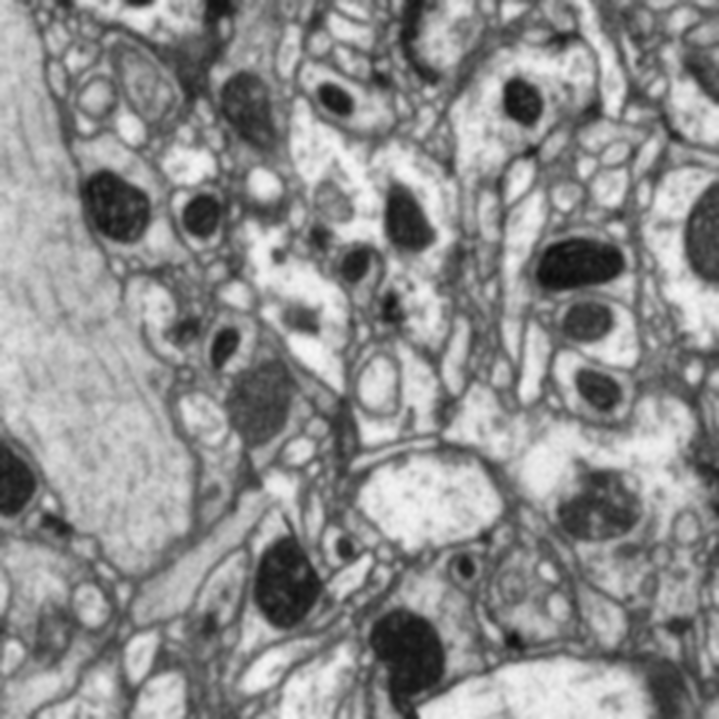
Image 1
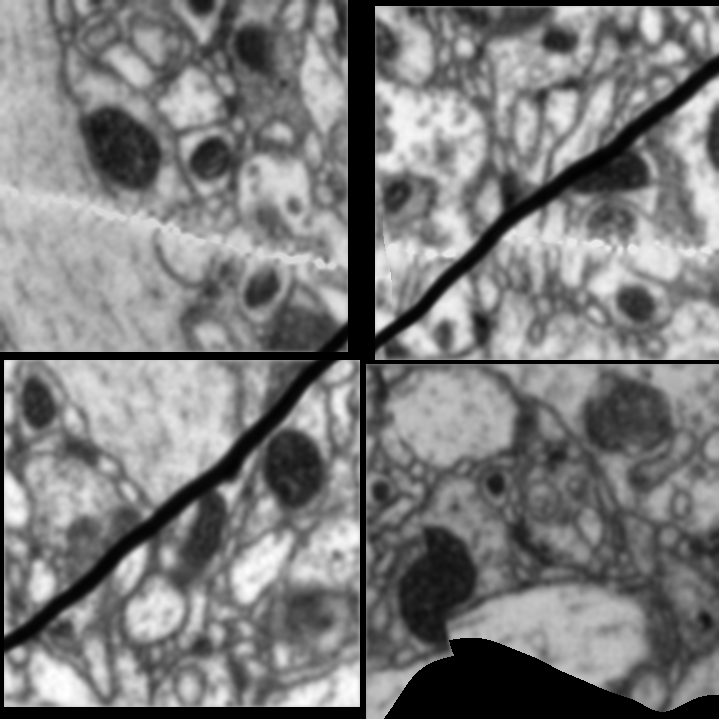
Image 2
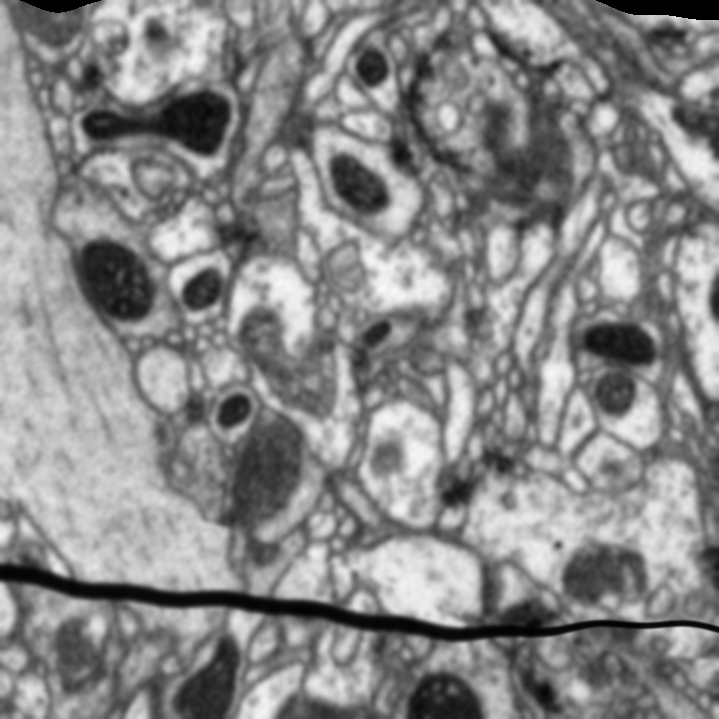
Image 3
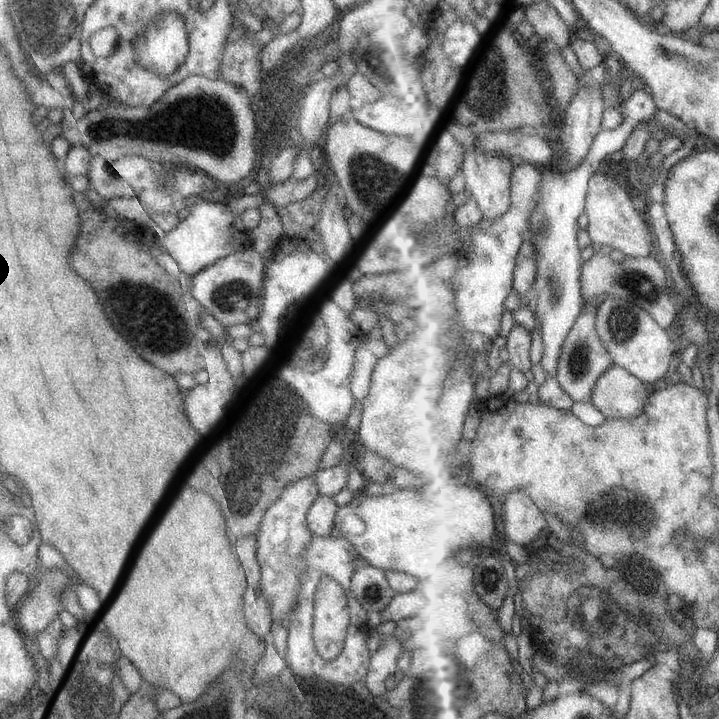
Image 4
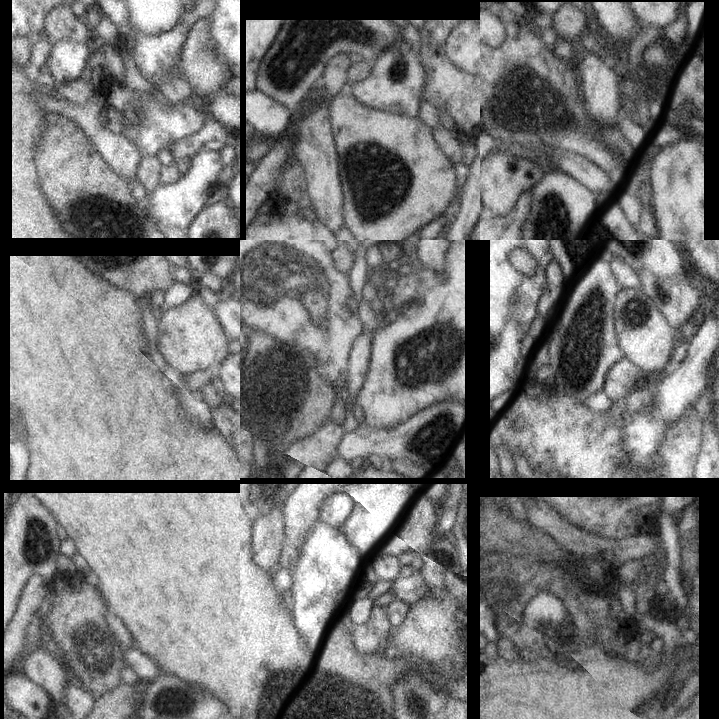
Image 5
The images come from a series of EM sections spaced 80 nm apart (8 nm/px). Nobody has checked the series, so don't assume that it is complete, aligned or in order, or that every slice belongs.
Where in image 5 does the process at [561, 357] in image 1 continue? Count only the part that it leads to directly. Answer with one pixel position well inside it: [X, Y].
[621, 380]

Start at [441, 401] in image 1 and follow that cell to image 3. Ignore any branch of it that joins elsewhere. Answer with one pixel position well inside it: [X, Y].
[409, 494]

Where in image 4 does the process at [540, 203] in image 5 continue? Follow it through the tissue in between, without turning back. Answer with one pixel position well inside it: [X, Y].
[553, 224]

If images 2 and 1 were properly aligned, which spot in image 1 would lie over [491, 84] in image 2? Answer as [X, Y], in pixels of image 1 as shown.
[453, 153]

